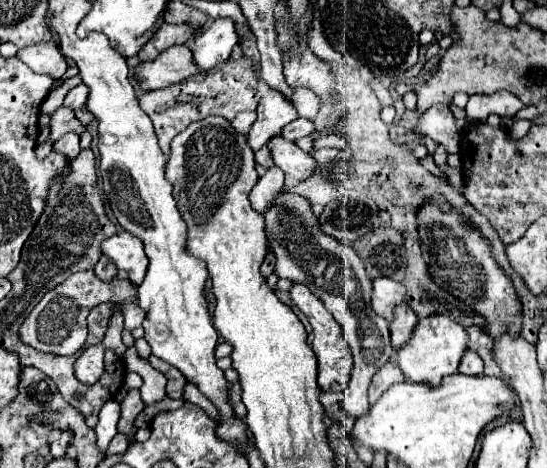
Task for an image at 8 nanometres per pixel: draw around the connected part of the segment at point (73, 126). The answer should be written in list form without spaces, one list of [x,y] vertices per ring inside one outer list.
[[[61,106],[55,114],[53,114],[53,118],[51,118],[51,132],[49,132],[49,140],[59,140],[63,134],[67,134],[67,132],[77,132],[77,134],[81,134],[85,130],[85,126],[77,120],[77,116],[75,116],[75,112],[73,110],[69,110],[67,106]]]

